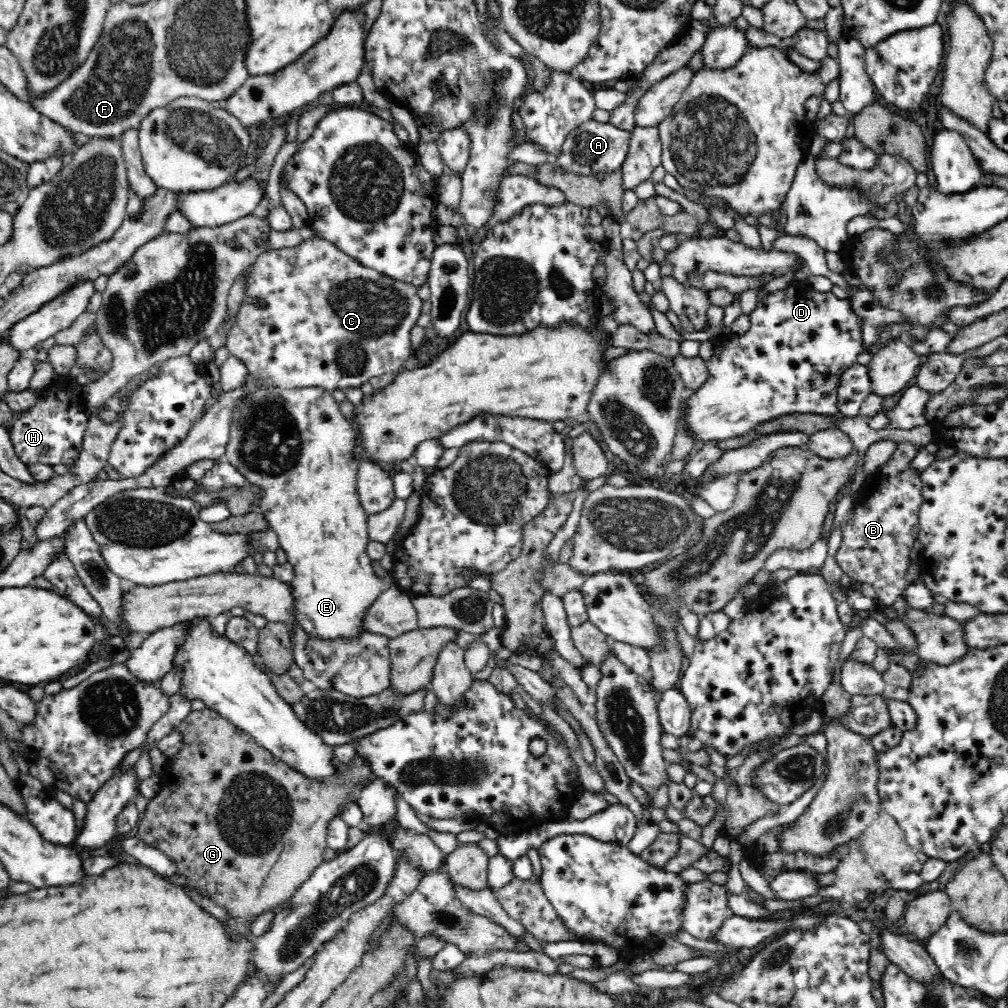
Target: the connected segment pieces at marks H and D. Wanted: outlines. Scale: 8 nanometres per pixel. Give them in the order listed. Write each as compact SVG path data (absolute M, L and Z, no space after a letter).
M64 374L53 379L50 386L38 391L38 402L20 411L16 424L8 429L14 455L30 466L60 464L76 468L78 457L85 450L85 432L88 430L90 410L85 400L85 386L72 374Z
M794 282L786 284L786 288L770 294L758 300L756 308L749 314L750 328L742 335L730 334L728 340L722 340L722 344L714 344L714 352L707 360L708 376L706 380L694 392L689 400L689 411L687 421L695 432L699 434L702 441L710 438L726 440L738 438L756 431L758 427L776 419L788 418L794 415L831 415L839 412L840 397L838 396L838 385L842 374L853 364L858 362L858 354L864 350L865 344L865 321L857 314L850 299L840 299L833 293L818 294L809 282Z

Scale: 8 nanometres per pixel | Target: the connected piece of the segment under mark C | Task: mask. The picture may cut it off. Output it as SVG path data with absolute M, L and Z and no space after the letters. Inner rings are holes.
M322 238L302 241L296 248L274 249L269 254L262 256L260 262L254 265L253 268L248 294L238 308L237 325L233 327L231 333L227 336L227 343L225 344L231 350L231 353L243 360L249 371L251 369L260 369L264 373L269 373L269 376L273 376L273 380L276 380L277 384L281 384L281 386L286 388L318 386L329 389L330 392L360 388L365 383L368 383L370 379L386 373L395 376L402 373L404 362L408 360L411 353L410 330L417 325L417 318L421 314L420 309L423 302L416 294L414 287L384 276L381 272L372 268L367 268L358 261L358 258L350 256L345 249L338 248L337 244ZM252 296L261 296L265 300L266 306L263 309L256 307L250 301Z

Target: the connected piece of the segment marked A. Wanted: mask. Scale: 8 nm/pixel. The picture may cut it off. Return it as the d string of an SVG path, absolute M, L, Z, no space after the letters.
M592 120L590 123L582 124L577 127L566 139L563 144L562 154L557 158L557 165L580 174L592 174L592 170L603 170L608 168L614 171L626 160L631 136L633 132L616 128L612 124L602 124Z

